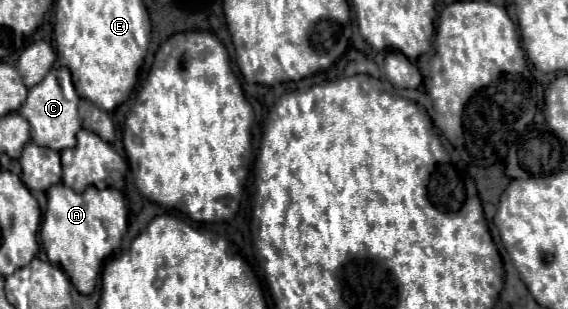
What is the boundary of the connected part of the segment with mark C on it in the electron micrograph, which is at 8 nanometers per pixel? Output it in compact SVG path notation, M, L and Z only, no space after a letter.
M65 66L53 68L41 83L37 83L37 87L29 89L27 101L19 109L19 115L23 115L31 125L31 141L55 151L73 147L77 143L75 135L81 129L79 119L81 99L83 98L77 95L69 69Z

